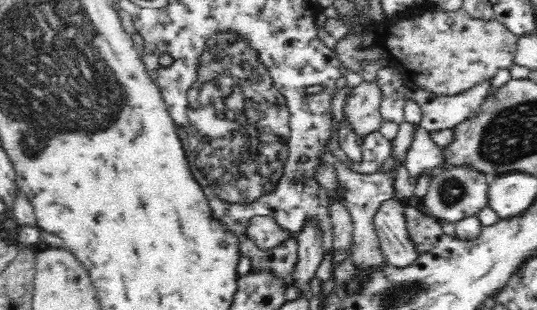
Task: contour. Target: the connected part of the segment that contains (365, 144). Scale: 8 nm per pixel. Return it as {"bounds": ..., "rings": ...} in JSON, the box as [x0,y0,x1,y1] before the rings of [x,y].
{"bounds":[341,132,393,173],"rings":[[[374,132],[363,136],[361,150],[362,159],[359,162],[351,160],[341,162],[357,173],[378,173],[393,152],[393,141],[382,136],[380,132]]]}

